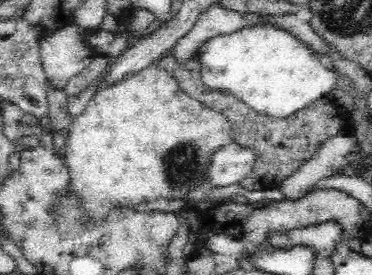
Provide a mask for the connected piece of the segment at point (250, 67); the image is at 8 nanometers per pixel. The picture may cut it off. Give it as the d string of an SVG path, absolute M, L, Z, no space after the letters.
M269 25L208 38L197 48L195 57L201 63L201 79L206 87L234 95L258 114L270 118L291 117L326 96L336 84L336 74L312 56L308 43L302 44L292 31Z

